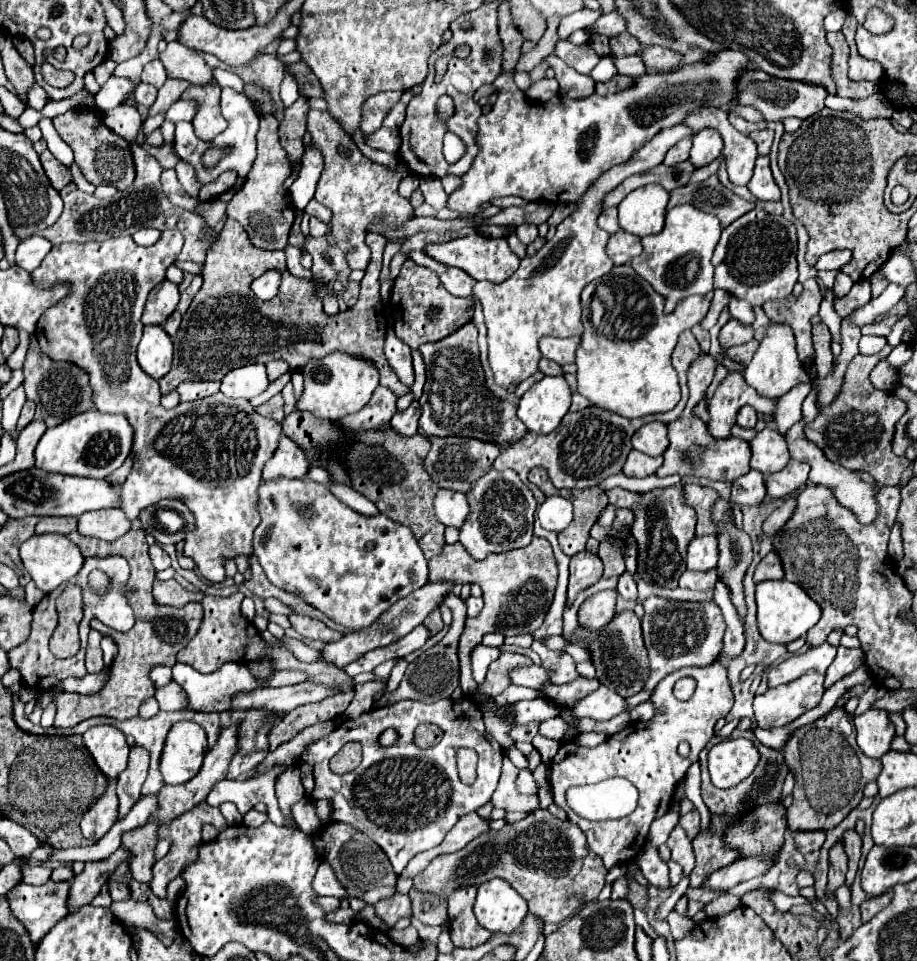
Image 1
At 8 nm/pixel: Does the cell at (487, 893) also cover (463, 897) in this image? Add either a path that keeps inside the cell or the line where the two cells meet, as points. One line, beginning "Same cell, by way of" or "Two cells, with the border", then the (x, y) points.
Two cells, with the border (477, 887), (473, 907), (476, 920), (483, 929), (495, 935)

